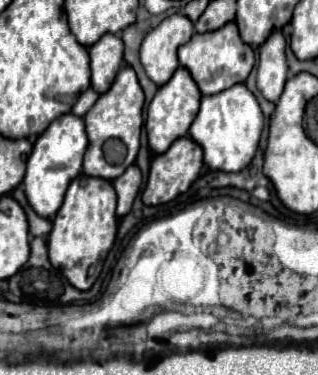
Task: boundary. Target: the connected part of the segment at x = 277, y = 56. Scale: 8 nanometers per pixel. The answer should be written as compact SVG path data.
M273 30L265 44L259 46L259 66L257 66L257 88L269 102L277 102L285 80L287 80L287 58L285 58L285 38L281 30Z

